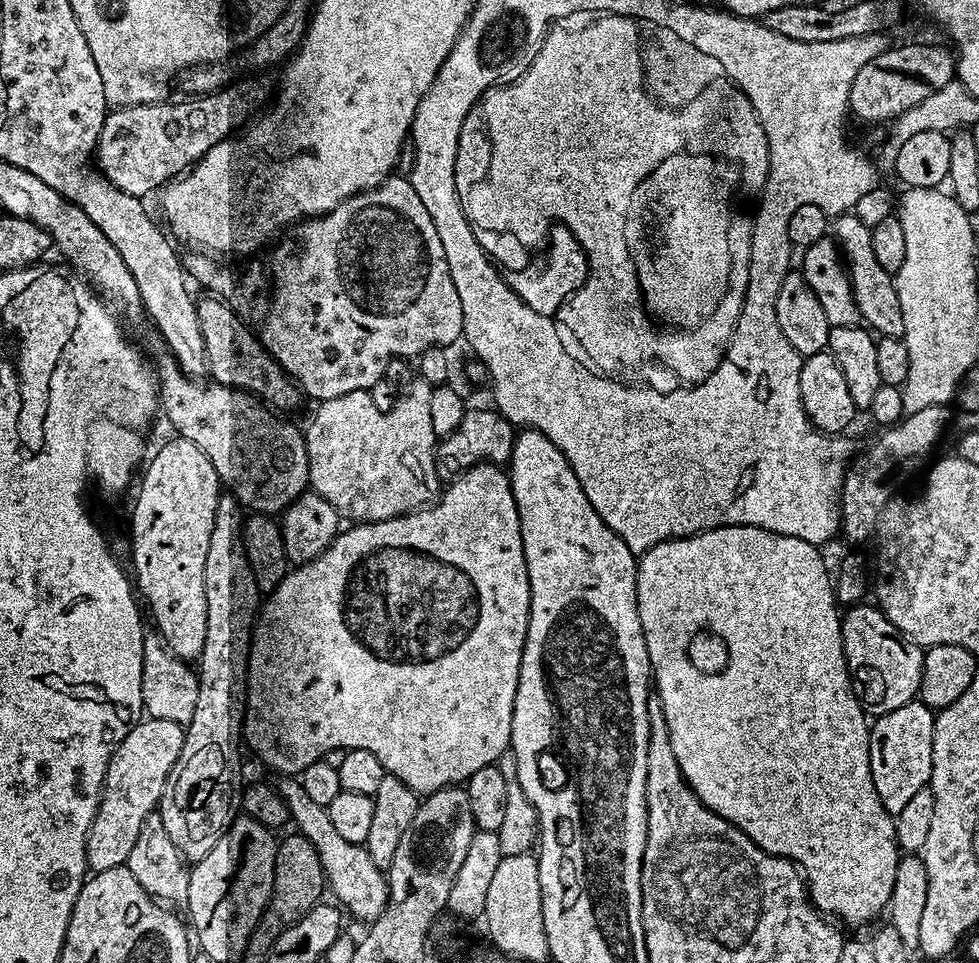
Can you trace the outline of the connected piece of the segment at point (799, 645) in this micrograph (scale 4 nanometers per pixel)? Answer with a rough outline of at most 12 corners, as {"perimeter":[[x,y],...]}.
{"perimeter":[[753,524],[639,557],[694,794],[848,924],[902,853],[833,577]]}

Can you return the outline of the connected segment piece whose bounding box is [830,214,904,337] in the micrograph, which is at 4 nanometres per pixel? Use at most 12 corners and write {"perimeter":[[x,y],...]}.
{"perimeter":[[856,215],[831,221],[863,323],[903,337],[893,273],[874,258],[872,230]]}

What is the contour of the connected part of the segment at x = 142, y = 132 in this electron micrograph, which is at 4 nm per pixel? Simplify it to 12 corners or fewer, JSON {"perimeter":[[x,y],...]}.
{"perimeter":[[248,80],[184,108],[112,108],[96,143],[118,190],[179,177],[256,108]]}

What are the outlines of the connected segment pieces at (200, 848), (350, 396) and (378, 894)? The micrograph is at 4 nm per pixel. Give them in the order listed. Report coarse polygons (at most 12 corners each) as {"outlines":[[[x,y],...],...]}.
{"outlines":[[[245,517],[206,550],[198,702],[158,805],[206,858],[238,812],[238,712],[262,604]],[[430,382],[317,403],[311,491],[345,521],[433,503]],[[284,778],[295,831],[314,846],[335,903],[371,922],[388,877],[363,844],[346,842],[327,808]]]}

